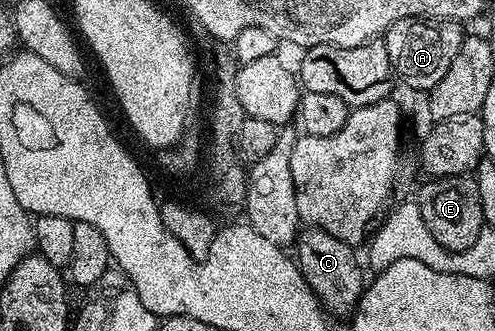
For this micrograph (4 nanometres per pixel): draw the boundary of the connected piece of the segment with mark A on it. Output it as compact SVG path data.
M408 18L393 22L382 37L389 50L391 71L403 84L411 88L430 90L445 78L445 70L457 58L465 35L464 25L457 20L433 20L430 18Z

